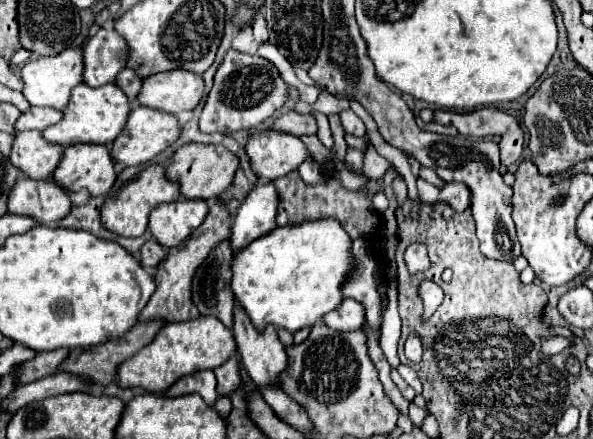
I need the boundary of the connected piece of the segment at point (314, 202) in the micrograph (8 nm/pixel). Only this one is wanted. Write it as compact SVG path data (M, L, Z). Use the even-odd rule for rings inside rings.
M292 171L284 177L278 177L274 181L274 187L278 191L278 225L290 225L292 219L296 221L314 221L314 219L324 219L332 217L338 219L340 225L348 231L352 239L364 237L364 239L376 239L376 231L380 225L380 217L370 213L372 207L372 195L380 189L378 181L370 183L366 191L356 193L356 191L346 191L336 179L328 179L326 183L318 183L314 187L308 187L302 183L298 171Z

